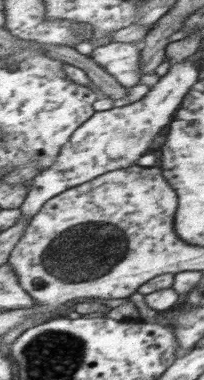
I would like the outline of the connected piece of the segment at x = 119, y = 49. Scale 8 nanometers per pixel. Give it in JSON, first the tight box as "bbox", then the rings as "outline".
{"bbox":[90,43,142,87],"outline":[[[110,43],[96,47],[90,58],[98,63],[109,75],[112,75],[123,87],[137,85],[142,76],[139,69],[141,45],[133,43]]]}

